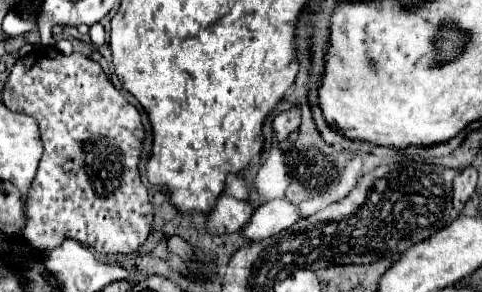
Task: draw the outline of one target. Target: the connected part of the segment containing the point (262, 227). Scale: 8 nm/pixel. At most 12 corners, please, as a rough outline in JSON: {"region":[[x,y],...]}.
{"region":[[273,199],[255,209],[243,235],[263,241],[301,219],[289,199]]}

